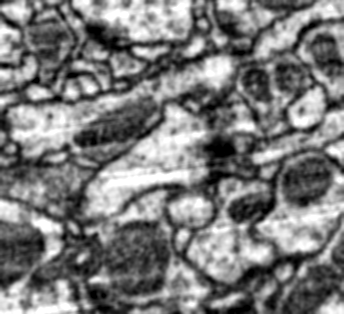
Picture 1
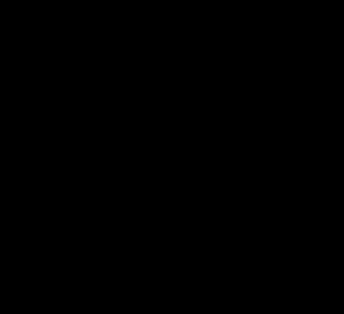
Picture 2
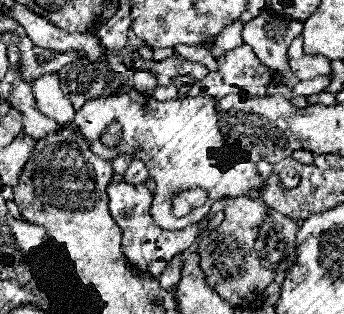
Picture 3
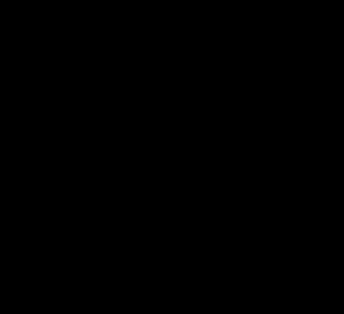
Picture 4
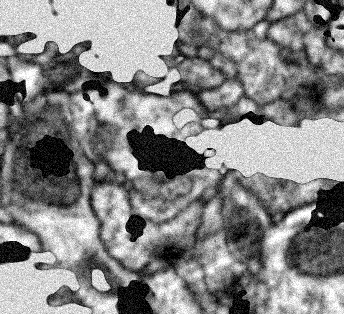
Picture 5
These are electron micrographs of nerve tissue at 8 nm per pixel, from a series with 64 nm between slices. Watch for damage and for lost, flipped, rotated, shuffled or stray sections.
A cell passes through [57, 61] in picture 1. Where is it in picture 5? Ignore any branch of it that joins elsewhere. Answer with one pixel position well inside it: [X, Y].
[289, 32]

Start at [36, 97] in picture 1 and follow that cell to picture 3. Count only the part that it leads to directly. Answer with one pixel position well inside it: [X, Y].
[320, 84]

